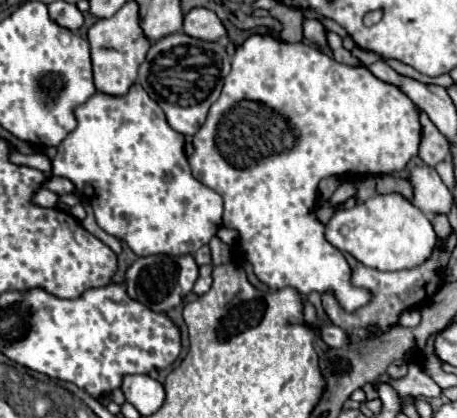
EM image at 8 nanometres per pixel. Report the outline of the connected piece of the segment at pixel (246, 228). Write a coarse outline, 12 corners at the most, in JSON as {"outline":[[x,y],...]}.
{"outline":[[237,47],[193,137],[234,252],[271,291],[333,291],[329,175],[403,169],[415,105],[365,65]]}

